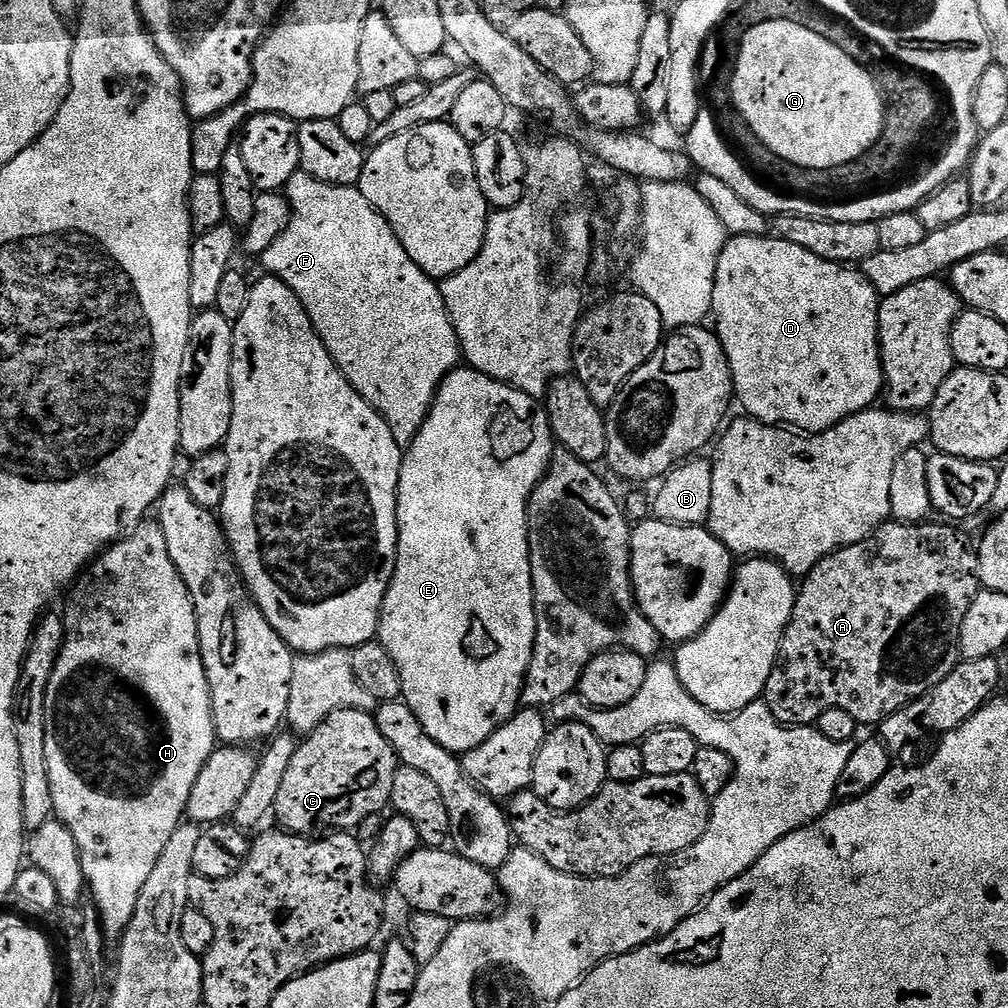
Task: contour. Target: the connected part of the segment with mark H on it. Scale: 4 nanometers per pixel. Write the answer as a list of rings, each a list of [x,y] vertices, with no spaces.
[[[141,522],[115,544],[108,545],[71,585],[67,593],[68,605],[62,608],[68,637],[64,640],[62,654],[58,656],[46,692],[46,758],[50,774],[50,794],[54,794],[54,816],[67,826],[70,834],[74,834],[87,891],[100,910],[98,918],[104,929],[104,939],[112,946],[119,945],[125,930],[130,926],[130,918],[134,918],[142,886],[146,886],[150,874],[154,874],[154,866],[158,866],[158,858],[162,858],[162,850],[166,850],[170,834],[174,834],[174,830],[185,819],[194,782],[198,782],[202,766],[206,766],[206,762],[218,747],[216,723],[212,717],[212,694],[206,678],[204,659],[200,657],[198,622],[192,605],[192,595],[188,593],[182,574],[178,574],[170,558],[166,534],[160,529],[159,523],[148,523]]]

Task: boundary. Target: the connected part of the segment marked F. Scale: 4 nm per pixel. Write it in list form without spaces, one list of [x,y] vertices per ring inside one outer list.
[[[301,170],[295,172],[290,178],[286,195],[288,205],[292,208],[290,222],[278,238],[278,242],[274,242],[274,246],[270,246],[270,250],[266,250],[259,256],[259,263],[264,263],[263,271],[265,273],[276,276],[282,282],[286,282],[286,286],[290,286],[290,290],[294,290],[294,294],[302,302],[314,330],[322,338],[326,350],[334,358],[342,375],[348,379],[350,386],[354,386],[356,393],[387,422],[390,426],[390,434],[394,434],[394,442],[407,446],[411,444],[422,424],[426,422],[428,411],[432,409],[436,392],[440,389],[444,377],[449,376],[453,368],[457,367],[462,360],[460,343],[456,337],[454,326],[450,322],[446,302],[442,302],[439,283],[431,276],[426,275],[416,265],[414,258],[410,258],[410,254],[406,254],[406,250],[402,246],[402,242],[398,242],[390,222],[386,222],[386,218],[382,218],[382,214],[378,214],[378,210],[374,210],[374,206],[370,206],[370,202],[366,202],[359,187],[343,188],[337,184],[324,184],[321,180],[315,180],[310,174]]]

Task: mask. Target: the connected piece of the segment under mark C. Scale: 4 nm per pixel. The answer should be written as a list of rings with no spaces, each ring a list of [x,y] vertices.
[[[338,710],[334,714],[330,714],[330,718],[326,718],[326,722],[322,722],[322,726],[318,726],[312,733],[305,735],[297,746],[297,752],[290,761],[290,766],[283,775],[282,786],[279,787],[278,796],[274,809],[274,816],[278,821],[281,829],[294,832],[298,836],[311,837],[315,828],[324,828],[329,824],[332,830],[356,830],[364,818],[370,815],[378,815],[385,811],[384,807],[393,803],[394,797],[394,774],[398,767],[398,757],[393,750],[390,742],[382,736],[382,730],[376,725],[376,718],[372,712],[363,712],[362,710]]]

